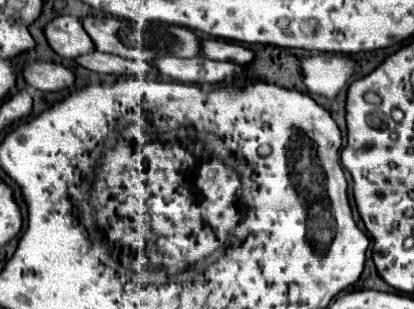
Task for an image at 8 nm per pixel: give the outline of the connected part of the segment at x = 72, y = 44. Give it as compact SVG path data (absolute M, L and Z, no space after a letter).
M56 16L44 26L44 36L50 48L62 58L76 58L92 50L92 40L74 16Z

